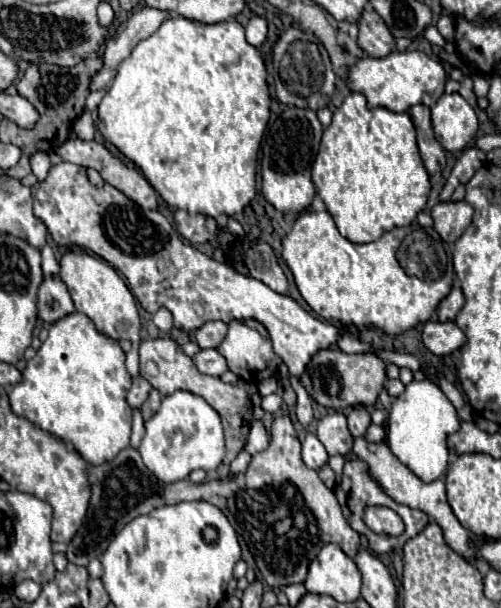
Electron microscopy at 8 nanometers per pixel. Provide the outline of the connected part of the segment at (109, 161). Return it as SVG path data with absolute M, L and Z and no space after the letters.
M70 139L66 141L66 145L62 145L62 149L58 149L58 153L50 153L50 159L52 163L60 163L60 161L70 161L70 163L76 163L76 165L82 165L82 167L92 167L96 169L102 179L106 183L110 183L112 187L116 187L118 191L122 191L128 199L132 199L134 203L138 203L140 207L144 209L156 209L158 201L156 201L156 191L152 189L152 185L146 181L146 177L134 169L134 167L128 167L124 161L120 161L118 157L114 157L104 145L98 145L96 141L82 141L82 139Z

